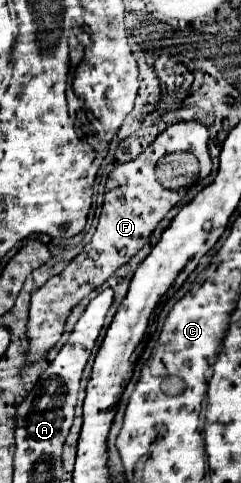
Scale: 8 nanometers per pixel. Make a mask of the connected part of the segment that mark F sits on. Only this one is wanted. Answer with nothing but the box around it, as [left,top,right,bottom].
[26,121,210,365]

